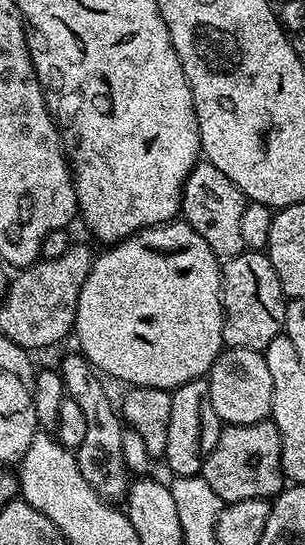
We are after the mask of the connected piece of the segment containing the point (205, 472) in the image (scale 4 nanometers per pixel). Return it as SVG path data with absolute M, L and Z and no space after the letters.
M271 420L238 426L226 425L215 448L211 448L200 477L211 484L211 492L215 492L215 496L219 496L225 504L256 498L272 499L283 489L279 428Z

